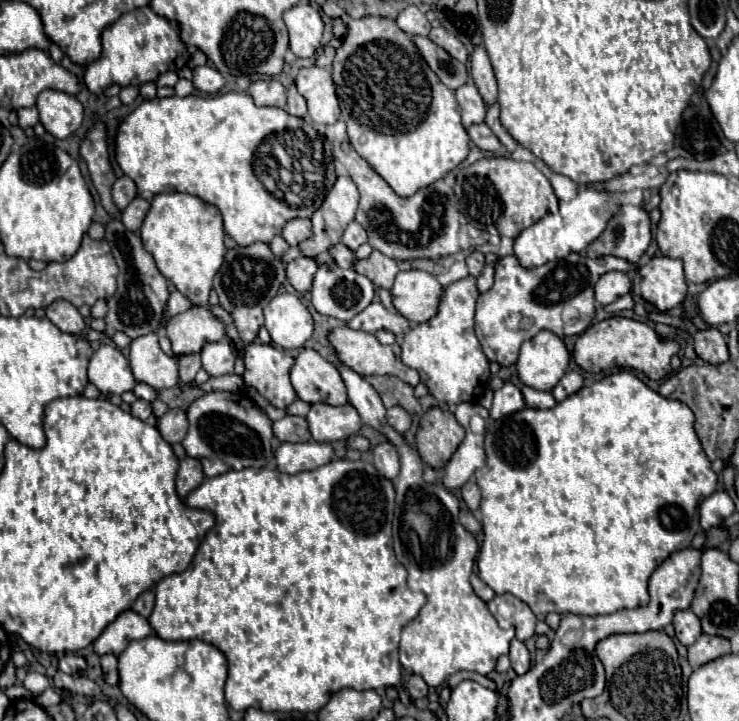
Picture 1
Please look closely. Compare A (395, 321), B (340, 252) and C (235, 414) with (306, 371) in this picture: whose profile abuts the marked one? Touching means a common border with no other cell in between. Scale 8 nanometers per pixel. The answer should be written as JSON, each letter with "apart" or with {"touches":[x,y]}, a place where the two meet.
{"A":"apart","B":"apart","C":"apart"}

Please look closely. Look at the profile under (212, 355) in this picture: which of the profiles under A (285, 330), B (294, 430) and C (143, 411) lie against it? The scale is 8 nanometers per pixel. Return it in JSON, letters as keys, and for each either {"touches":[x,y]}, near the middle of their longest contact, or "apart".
{"A":"apart","B":"apart","C":"apart"}

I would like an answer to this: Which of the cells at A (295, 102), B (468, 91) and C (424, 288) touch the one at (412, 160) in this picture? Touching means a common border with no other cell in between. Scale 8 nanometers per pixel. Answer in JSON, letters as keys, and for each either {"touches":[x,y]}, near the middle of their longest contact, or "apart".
{"A":"apart","B":{"touches":[460,110]},"C":"apart"}

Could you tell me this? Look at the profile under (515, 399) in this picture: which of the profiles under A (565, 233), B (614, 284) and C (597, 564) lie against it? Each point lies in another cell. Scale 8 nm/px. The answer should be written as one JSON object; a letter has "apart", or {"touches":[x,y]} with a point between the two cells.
{"A":"apart","B":"apart","C":{"touches":[509,414]}}

